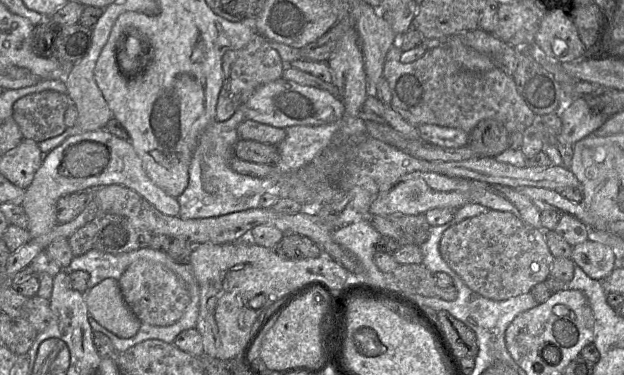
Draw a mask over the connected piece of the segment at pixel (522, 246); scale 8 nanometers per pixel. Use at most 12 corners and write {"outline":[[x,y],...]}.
{"outline":[[497,210],[439,249],[471,290],[530,293],[554,260],[542,229]]}

